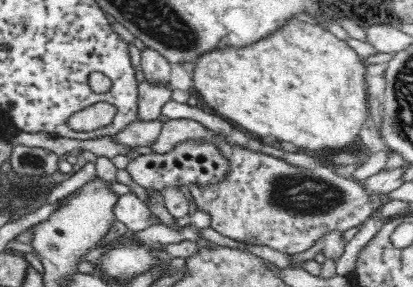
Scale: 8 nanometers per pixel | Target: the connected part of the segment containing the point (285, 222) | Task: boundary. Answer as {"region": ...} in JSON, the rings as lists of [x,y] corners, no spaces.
{"region":[[[178,118],[164,121],[158,138],[150,144],[150,148],[153,152],[168,152],[174,144],[192,138],[205,138],[217,144],[230,165],[231,171],[221,183],[190,188],[196,210],[208,213],[210,227],[222,236],[270,246],[278,252],[292,255],[308,250],[326,233],[342,233],[361,225],[376,213],[378,199],[372,198],[362,182],[353,177],[340,175],[334,168],[322,163],[316,168],[304,168],[288,164],[275,156],[244,149],[195,120]]]}

